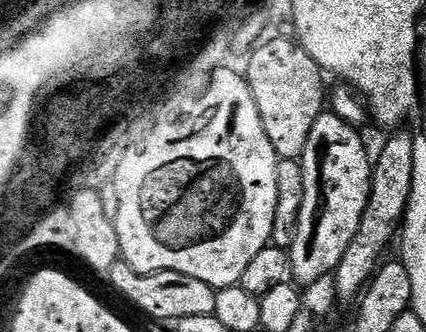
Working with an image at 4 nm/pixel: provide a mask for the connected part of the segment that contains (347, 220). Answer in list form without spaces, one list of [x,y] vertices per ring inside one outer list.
[[[323,111],[305,142],[305,149],[299,159],[304,182],[304,200],[300,207],[300,219],[297,222],[296,240],[289,248],[291,274],[293,280],[302,287],[318,281],[320,277],[333,274],[348,245],[352,243],[364,209],[367,208],[368,197],[371,193],[371,173],[373,160],[368,155],[366,145],[353,124],[343,121],[333,111]]]

